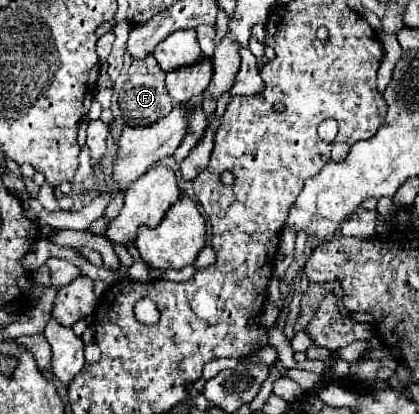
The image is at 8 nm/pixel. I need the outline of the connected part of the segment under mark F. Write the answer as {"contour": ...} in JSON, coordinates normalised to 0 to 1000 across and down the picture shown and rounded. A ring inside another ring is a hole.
{"contour":[[[348,138],[348,147],[315,147],[315,157],[305,167],[305,191],[282,229],[282,249],[291,263],[296,292],[310,307],[363,302],[368,292],[377,292],[382,283],[391,283],[396,273],[411,268],[411,244],[406,244],[406,229],[396,225],[391,186],[396,186],[396,176],[387,176],[387,167],[377,167],[377,152],[368,138]]]}

